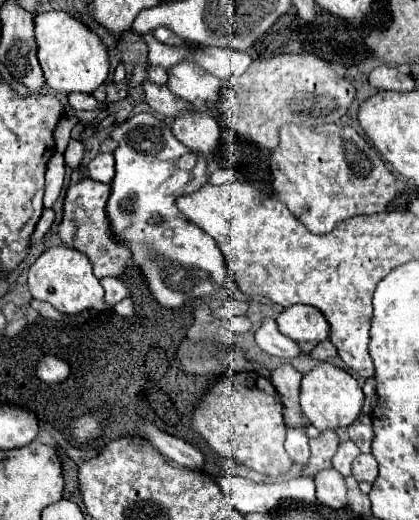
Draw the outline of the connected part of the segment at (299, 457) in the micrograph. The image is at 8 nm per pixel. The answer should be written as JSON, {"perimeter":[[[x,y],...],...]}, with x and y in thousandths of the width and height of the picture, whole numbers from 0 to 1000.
{"perimeter":[[[685,827],[685,846],[678,858],[702,890],[735,890],[737,883],[737,842],[723,827]]]}

